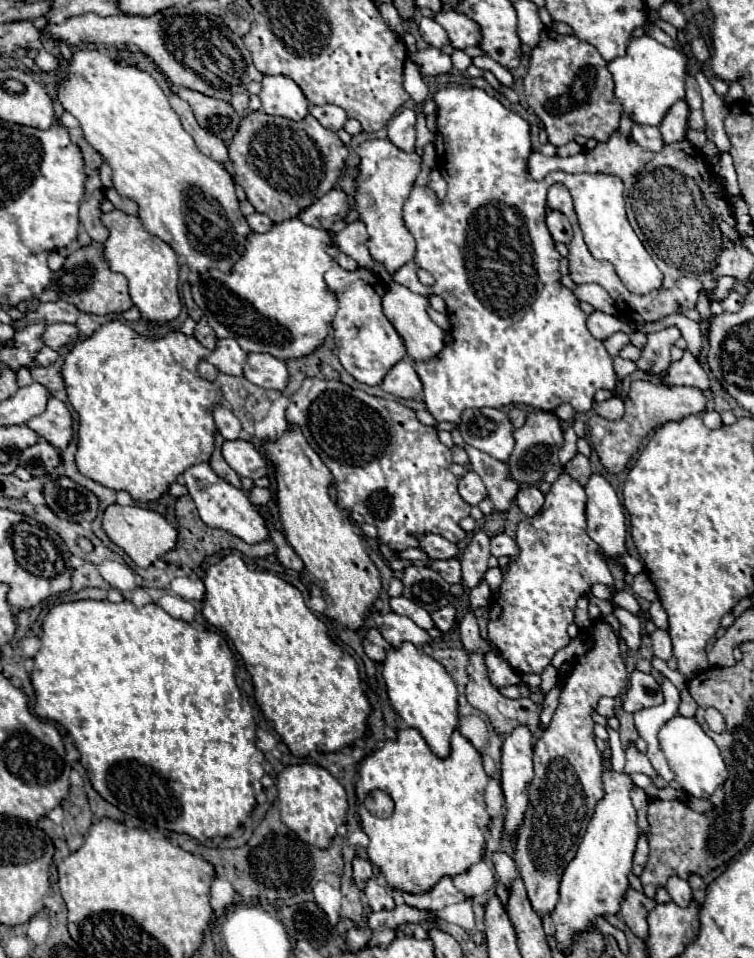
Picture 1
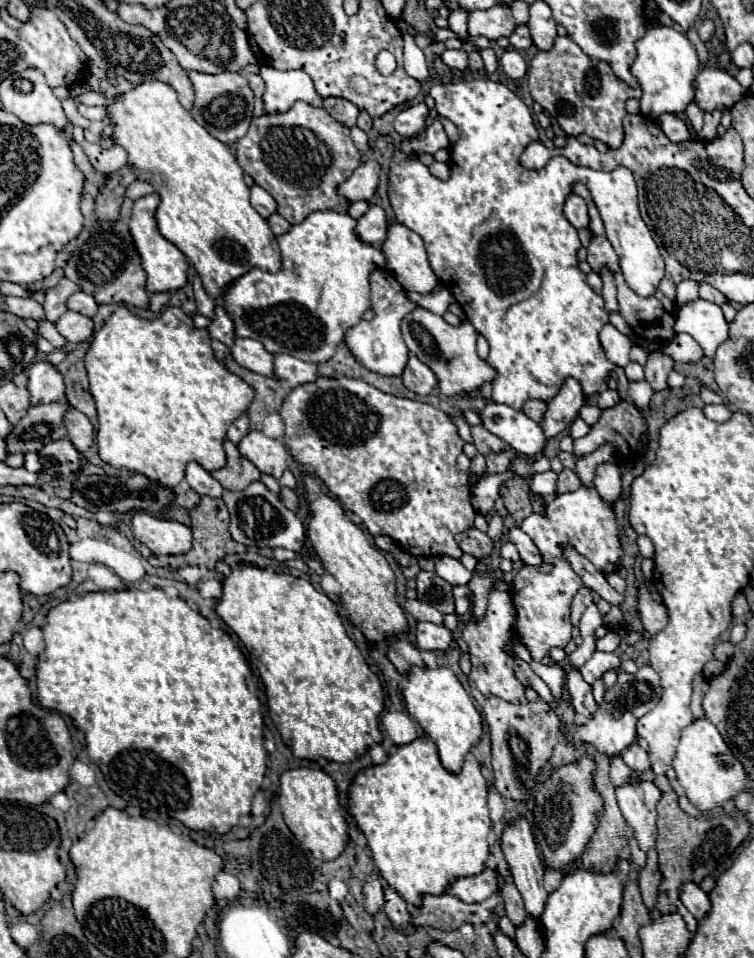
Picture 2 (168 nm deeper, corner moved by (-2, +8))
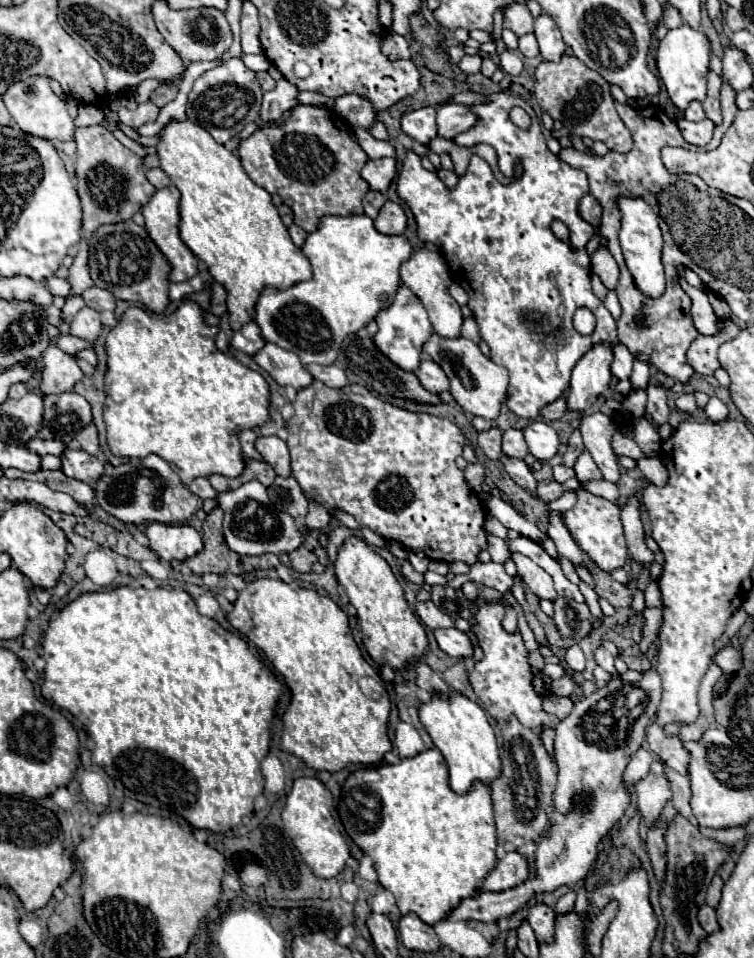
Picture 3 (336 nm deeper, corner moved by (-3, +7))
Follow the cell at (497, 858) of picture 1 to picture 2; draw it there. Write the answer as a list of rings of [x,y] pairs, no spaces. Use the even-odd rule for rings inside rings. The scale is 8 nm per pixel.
[[[502,871],[502,877],[504,877],[504,885],[502,885],[502,897],[504,897],[504,903],[506,903],[506,913],[508,913],[508,919],[514,923],[514,927],[522,925],[524,919],[526,919],[526,909],[524,909],[524,901],[512,881],[512,875],[508,871]]]

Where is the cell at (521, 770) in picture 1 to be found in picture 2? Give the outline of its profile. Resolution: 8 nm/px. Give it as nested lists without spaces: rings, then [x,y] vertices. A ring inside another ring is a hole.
[[[520,819],[520,821],[516,821],[516,823],[506,827],[506,831],[502,835],[502,851],[506,855],[506,861],[510,863],[514,885],[516,885],[516,889],[520,891],[520,895],[524,899],[528,915],[532,919],[540,919],[542,913],[544,913],[544,903],[548,899],[548,891],[544,889],[544,881],[542,881],[544,869],[542,869],[540,857],[536,853],[536,845],[534,845],[534,839],[532,839],[532,833],[530,833],[530,825],[528,825],[526,819]]]

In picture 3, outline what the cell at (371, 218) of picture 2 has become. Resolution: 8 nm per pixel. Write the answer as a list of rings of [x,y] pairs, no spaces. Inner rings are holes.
[[[385,202],[373,224],[381,234],[389,234],[389,236],[395,234],[397,236],[397,234],[403,234],[405,226],[407,226],[407,218],[405,218],[405,212],[399,204]]]

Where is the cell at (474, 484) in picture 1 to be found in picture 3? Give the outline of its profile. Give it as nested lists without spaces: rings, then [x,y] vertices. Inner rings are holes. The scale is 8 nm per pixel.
[[[511,428],[511,430],[507,430],[505,434],[503,434],[503,454],[501,456],[507,456],[507,458],[525,458],[525,454],[527,454],[527,444],[525,444],[525,440],[523,440],[523,434],[521,434],[521,430],[515,430],[515,428]]]

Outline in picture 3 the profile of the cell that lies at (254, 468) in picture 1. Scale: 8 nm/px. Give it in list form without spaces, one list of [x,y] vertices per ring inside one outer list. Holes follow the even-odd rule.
[[[259,436],[255,440],[255,448],[263,456],[263,460],[269,466],[273,466],[273,470],[279,476],[283,476],[283,478],[291,476],[291,468],[289,468],[289,448],[287,448],[287,444],[281,438],[277,438],[277,436]]]

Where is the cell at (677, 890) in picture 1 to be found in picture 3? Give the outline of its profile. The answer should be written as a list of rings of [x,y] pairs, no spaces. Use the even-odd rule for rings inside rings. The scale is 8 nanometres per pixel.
[[[703,904],[703,906],[701,906],[701,910],[697,912],[697,920],[701,922],[701,926],[703,926],[703,930],[705,930],[705,932],[715,932],[715,930],[719,930],[715,910],[713,910],[711,906],[707,906],[707,904]]]

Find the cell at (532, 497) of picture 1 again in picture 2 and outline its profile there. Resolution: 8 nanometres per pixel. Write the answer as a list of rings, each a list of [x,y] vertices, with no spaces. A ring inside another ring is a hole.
[[[554,471],[536,473],[534,479],[532,479],[530,489],[534,493],[540,493],[540,495],[554,495],[554,491],[556,491],[556,479],[558,479],[558,473],[554,473]]]

